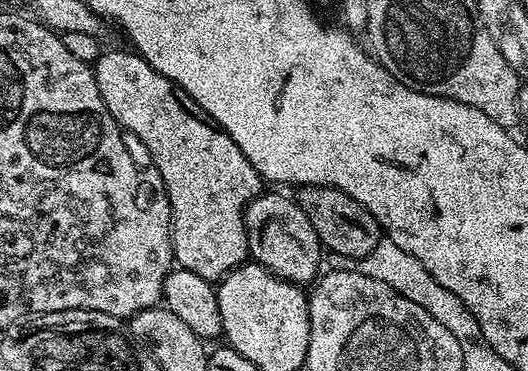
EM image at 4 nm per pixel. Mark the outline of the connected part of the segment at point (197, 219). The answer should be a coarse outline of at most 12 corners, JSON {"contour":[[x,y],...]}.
{"contour":[[102,51],[107,110],[169,195],[173,259],[210,282],[250,259],[263,181],[171,78]]}

